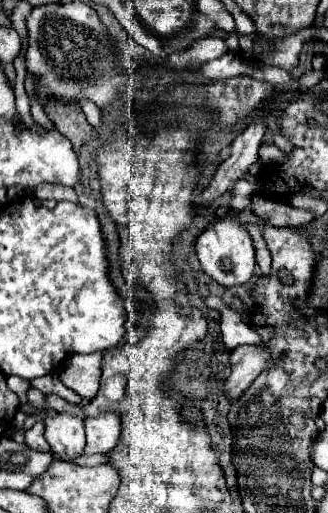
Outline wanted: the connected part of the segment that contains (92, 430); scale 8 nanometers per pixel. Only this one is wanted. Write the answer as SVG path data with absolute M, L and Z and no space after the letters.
M113 411L113 413L103 413L99 417L87 417L85 433L87 433L87 443L83 449L85 455L109 453L119 443L121 435L119 413Z

